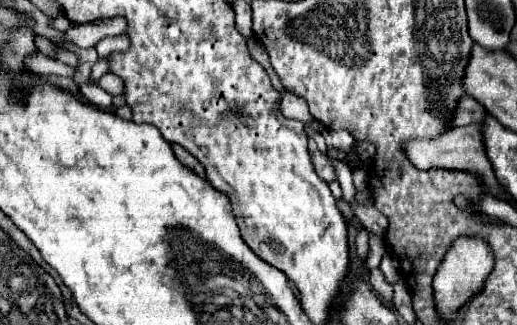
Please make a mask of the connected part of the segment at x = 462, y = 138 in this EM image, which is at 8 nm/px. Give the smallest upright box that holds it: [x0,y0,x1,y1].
[402,123,500,193]

